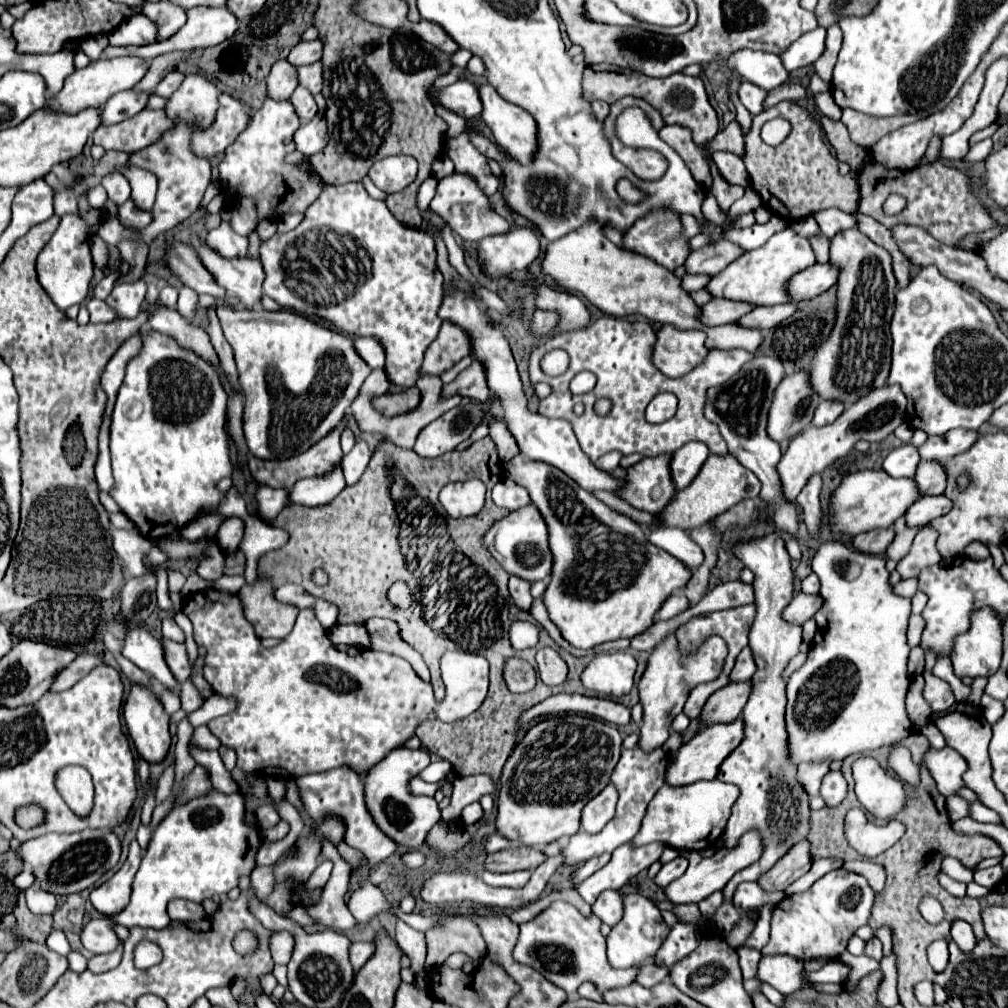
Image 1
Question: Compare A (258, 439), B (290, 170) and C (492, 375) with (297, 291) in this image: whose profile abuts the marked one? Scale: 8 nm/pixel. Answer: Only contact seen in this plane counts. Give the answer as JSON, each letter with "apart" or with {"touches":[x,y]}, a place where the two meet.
{"A":{"touches":[319,321]},"B":{"touches":[315,200]},"C":{"touches":[439,305]}}

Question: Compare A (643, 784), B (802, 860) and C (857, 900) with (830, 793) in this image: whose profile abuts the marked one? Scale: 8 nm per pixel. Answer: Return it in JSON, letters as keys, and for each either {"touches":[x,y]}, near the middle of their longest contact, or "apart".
{"A":"apart","B":"apart","C":"apart"}

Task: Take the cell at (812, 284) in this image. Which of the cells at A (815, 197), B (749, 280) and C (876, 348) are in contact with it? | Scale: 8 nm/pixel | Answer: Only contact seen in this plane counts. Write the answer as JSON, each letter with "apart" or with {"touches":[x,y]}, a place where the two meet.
{"A":"apart","B":{"touches":[791,276]},"C":{"touches":[836,272]}}

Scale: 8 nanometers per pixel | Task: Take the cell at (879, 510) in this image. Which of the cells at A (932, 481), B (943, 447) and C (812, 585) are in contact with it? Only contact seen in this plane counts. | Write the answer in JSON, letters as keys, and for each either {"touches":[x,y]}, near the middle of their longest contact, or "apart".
{"A":{"touches":[916,485]},"B":"apart","C":"apart"}

